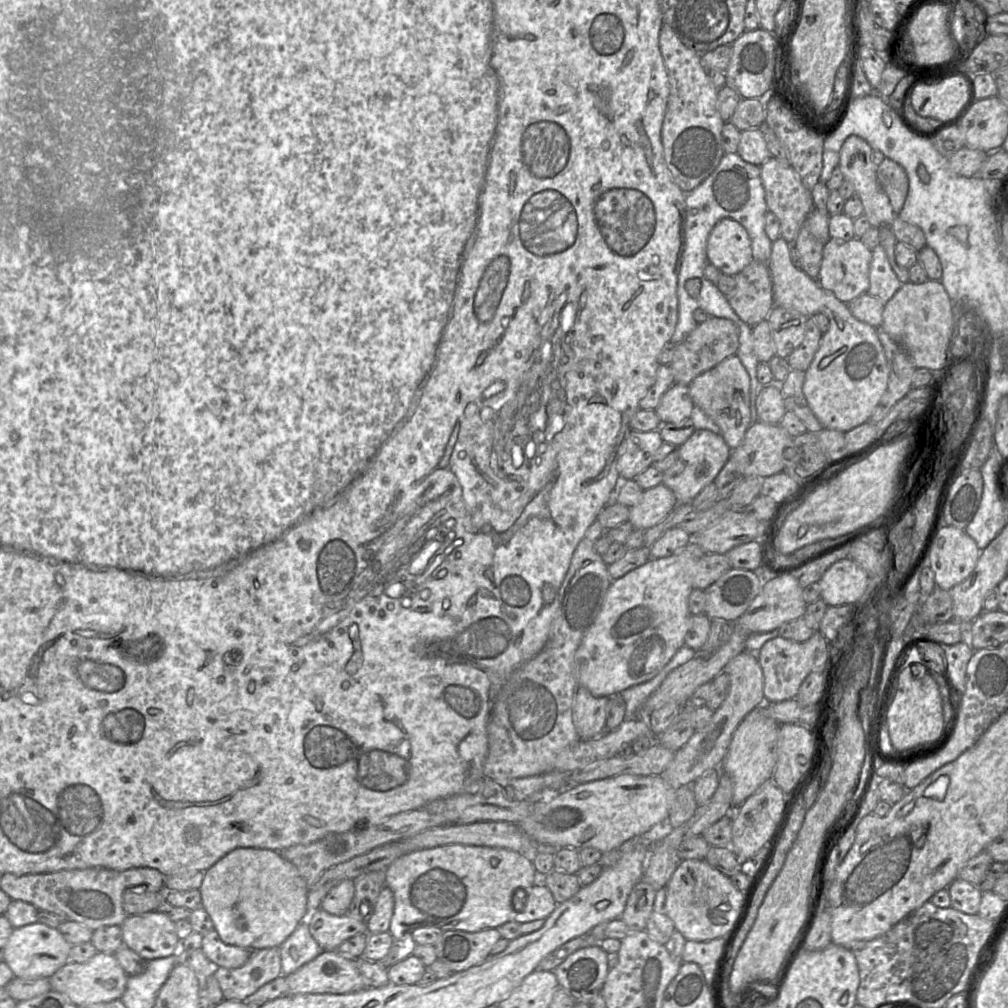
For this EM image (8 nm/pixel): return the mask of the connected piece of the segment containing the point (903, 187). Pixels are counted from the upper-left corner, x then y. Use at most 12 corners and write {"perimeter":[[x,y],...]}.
{"perimeter":[[885,158],[877,177],[899,215],[909,189],[905,170]]}

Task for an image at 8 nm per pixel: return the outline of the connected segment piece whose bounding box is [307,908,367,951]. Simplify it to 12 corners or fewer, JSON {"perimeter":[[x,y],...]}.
{"perimeter":[[321,908],[307,920],[324,951],[367,933],[367,923]]}

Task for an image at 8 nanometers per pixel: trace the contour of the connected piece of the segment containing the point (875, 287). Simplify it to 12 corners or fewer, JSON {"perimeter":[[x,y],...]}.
{"perimeter":[[884,248],[872,250],[867,293],[885,305],[902,283]]}

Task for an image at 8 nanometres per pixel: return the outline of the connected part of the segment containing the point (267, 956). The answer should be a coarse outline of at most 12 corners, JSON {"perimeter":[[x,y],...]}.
{"perimeter":[[280,948],[213,967],[224,1000],[245,1001],[282,974]]}

